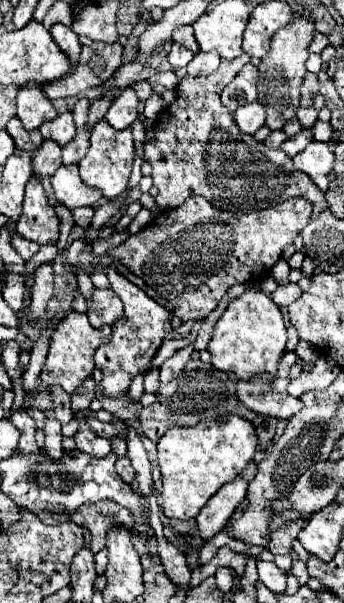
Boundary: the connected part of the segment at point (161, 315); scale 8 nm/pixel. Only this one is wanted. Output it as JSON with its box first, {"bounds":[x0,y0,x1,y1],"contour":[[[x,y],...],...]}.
{"bounds":[95,270,169,396],"contour":[[[107,270],[107,278],[111,282],[113,292],[123,302],[123,318],[119,318],[113,324],[113,336],[111,336],[109,344],[101,346],[95,352],[95,364],[105,374],[101,380],[103,392],[107,396],[119,396],[121,392],[125,392],[129,388],[129,382],[137,372],[143,372],[149,368],[151,358],[155,356],[157,348],[163,342],[165,322],[169,318],[169,312],[161,304],[157,304],[153,298],[149,298],[139,286],[135,286],[125,276],[121,276],[117,270]]]}

